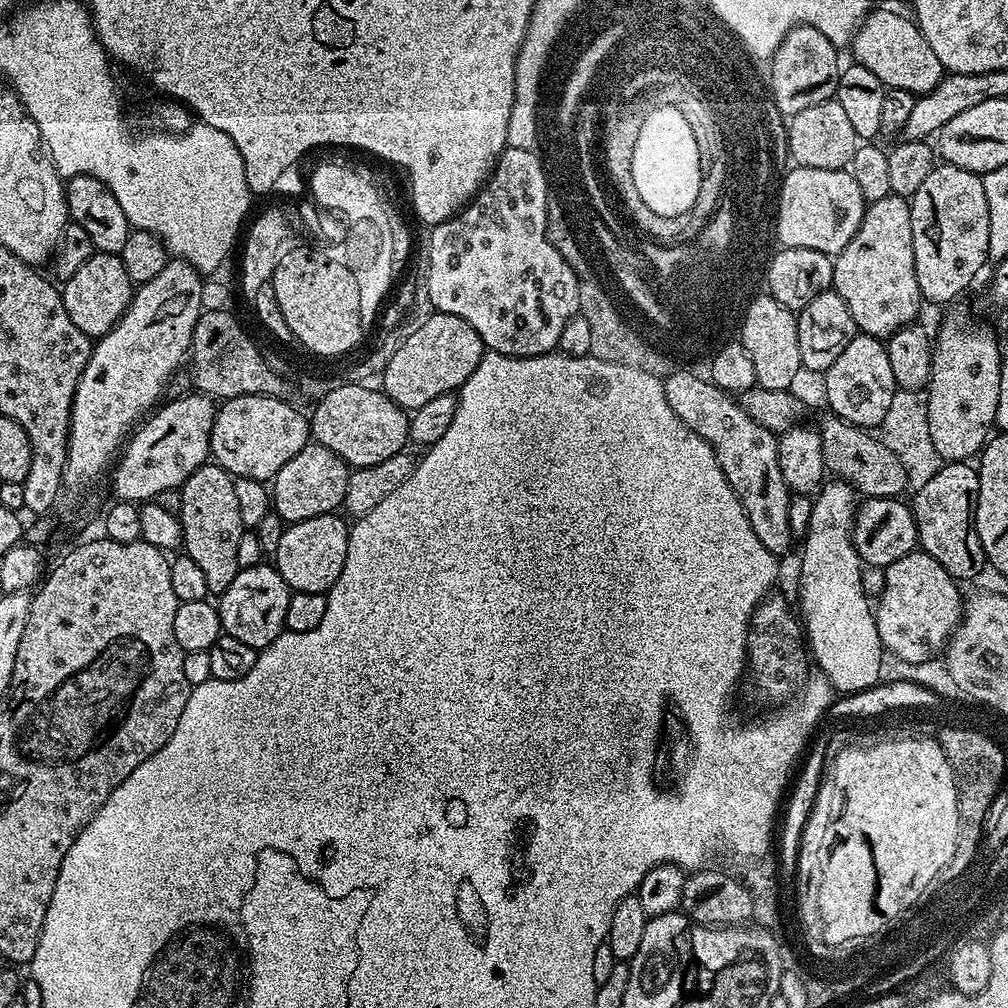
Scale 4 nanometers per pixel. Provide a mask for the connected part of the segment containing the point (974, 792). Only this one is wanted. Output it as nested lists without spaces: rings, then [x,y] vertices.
[[[944,726],[939,729],[938,739],[946,758],[952,767],[956,779],[956,797],[958,798],[958,842],[954,846],[954,855],[942,873],[945,881],[959,880],[967,873],[968,858],[972,855],[975,841],[982,838],[981,821],[989,817],[988,801],[992,799],[996,783],[999,783],[1001,759],[1000,752],[985,740],[986,733],[974,729]]]

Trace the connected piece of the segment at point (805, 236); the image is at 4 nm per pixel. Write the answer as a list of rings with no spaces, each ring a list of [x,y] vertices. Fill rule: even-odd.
[[[799,166],[791,170],[793,172],[784,176],[784,185],[780,188],[780,209],[776,212],[776,236],[781,240],[779,243],[785,248],[818,250],[835,257],[846,246],[846,242],[854,238],[864,217],[866,201],[862,198],[862,190],[858,190],[858,182],[854,182],[848,170],[814,170]]]

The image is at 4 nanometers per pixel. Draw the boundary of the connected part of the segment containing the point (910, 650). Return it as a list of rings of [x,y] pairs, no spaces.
[[[917,550],[898,558],[889,568],[883,569],[884,589],[880,592],[880,601],[875,601],[878,638],[882,638],[885,653],[897,655],[906,662],[920,663],[937,659],[945,651],[952,631],[960,623],[962,615],[961,585],[930,554]]]

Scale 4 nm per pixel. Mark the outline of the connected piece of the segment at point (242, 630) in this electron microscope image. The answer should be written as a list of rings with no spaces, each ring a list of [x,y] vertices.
[[[261,562],[241,568],[225,592],[219,593],[220,627],[227,635],[246,642],[246,646],[262,649],[285,631],[286,606],[290,606],[292,592],[282,574],[271,563]]]

